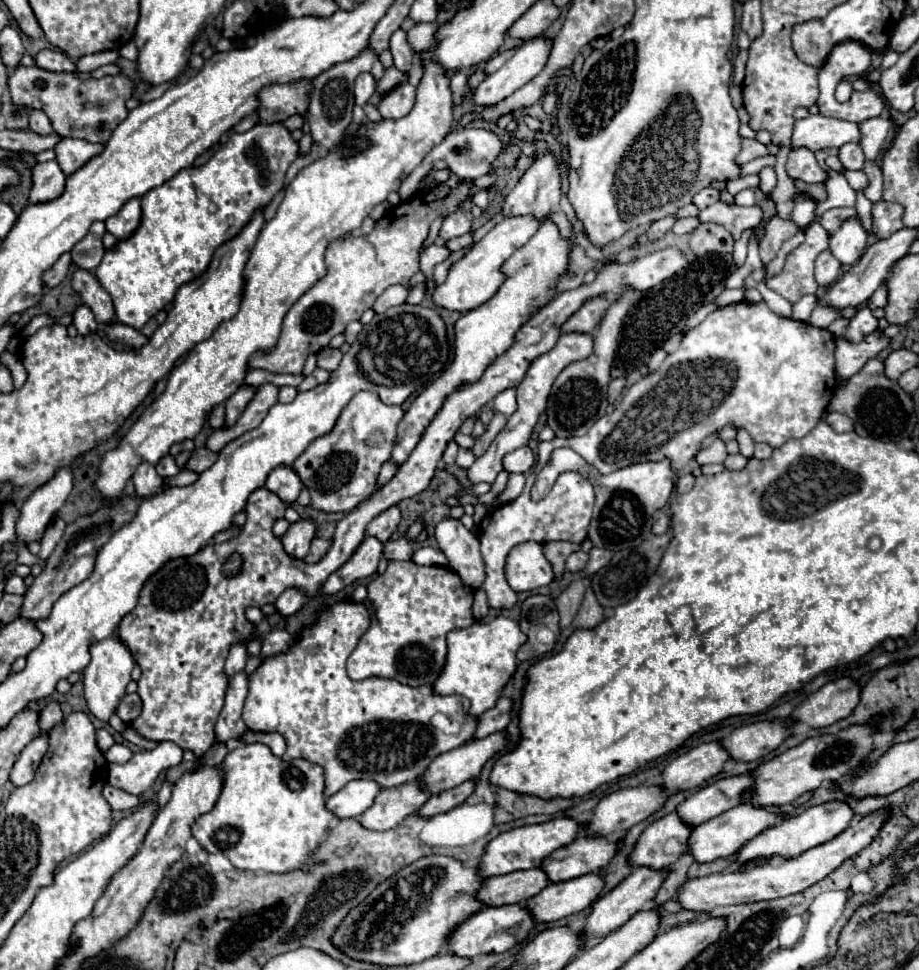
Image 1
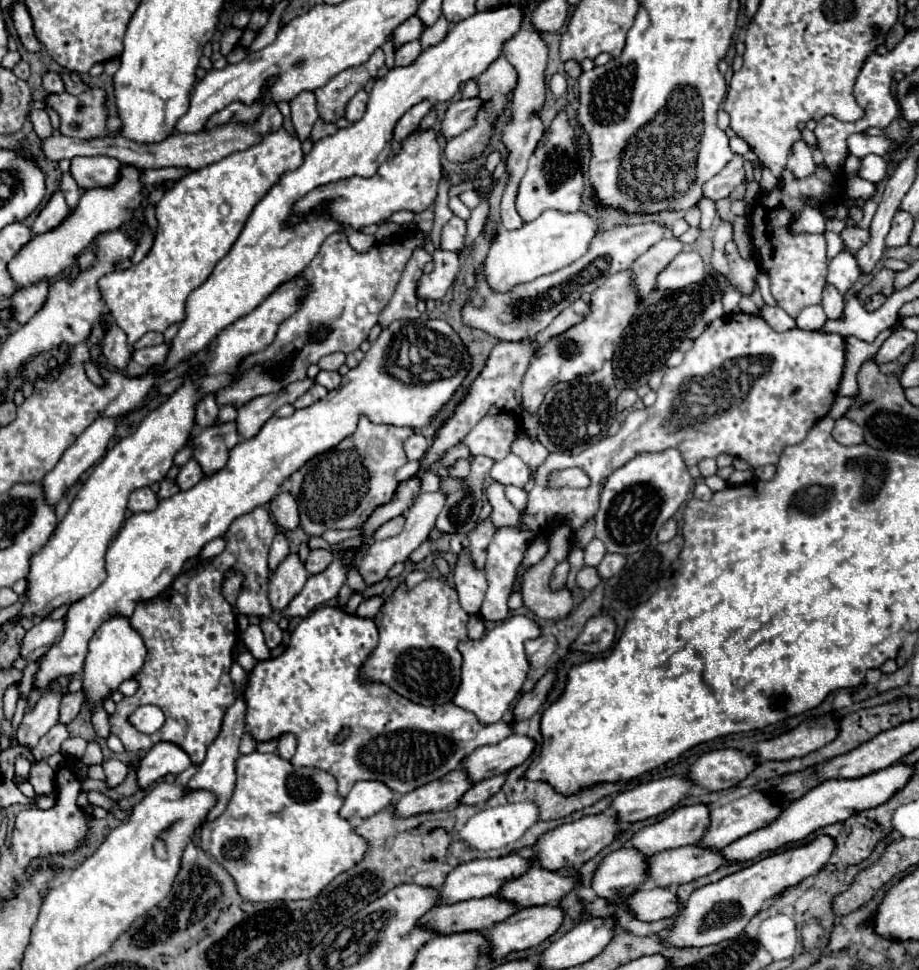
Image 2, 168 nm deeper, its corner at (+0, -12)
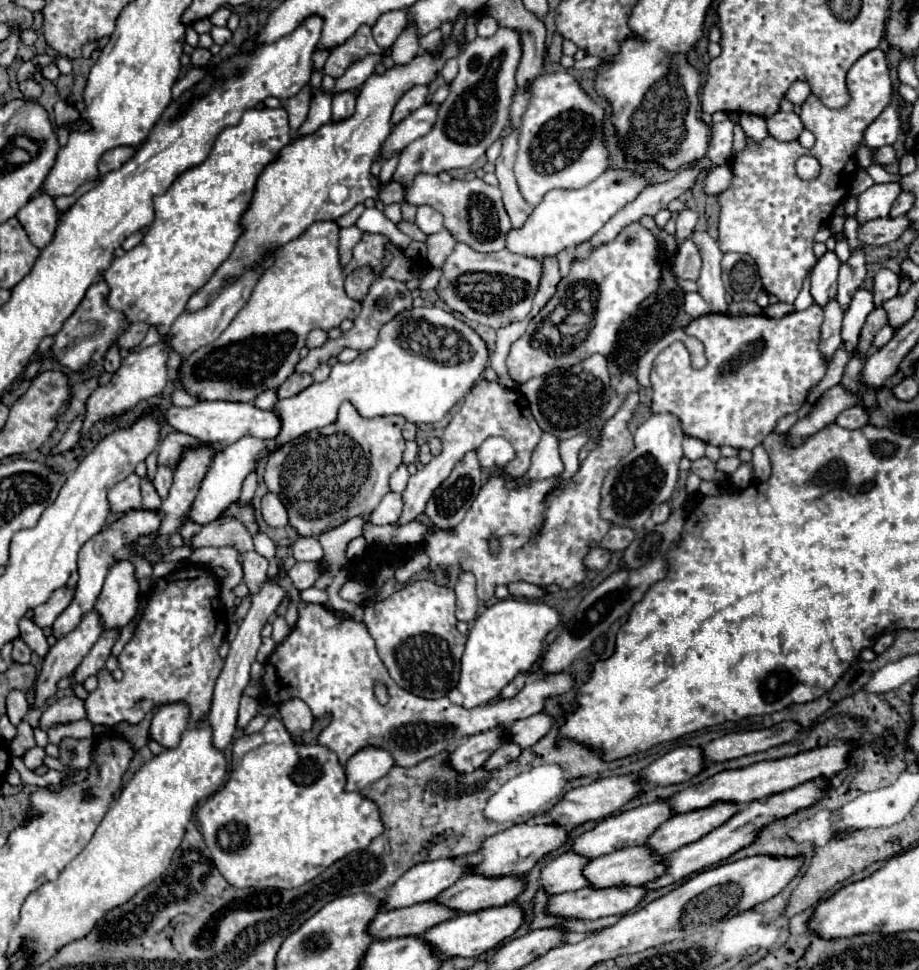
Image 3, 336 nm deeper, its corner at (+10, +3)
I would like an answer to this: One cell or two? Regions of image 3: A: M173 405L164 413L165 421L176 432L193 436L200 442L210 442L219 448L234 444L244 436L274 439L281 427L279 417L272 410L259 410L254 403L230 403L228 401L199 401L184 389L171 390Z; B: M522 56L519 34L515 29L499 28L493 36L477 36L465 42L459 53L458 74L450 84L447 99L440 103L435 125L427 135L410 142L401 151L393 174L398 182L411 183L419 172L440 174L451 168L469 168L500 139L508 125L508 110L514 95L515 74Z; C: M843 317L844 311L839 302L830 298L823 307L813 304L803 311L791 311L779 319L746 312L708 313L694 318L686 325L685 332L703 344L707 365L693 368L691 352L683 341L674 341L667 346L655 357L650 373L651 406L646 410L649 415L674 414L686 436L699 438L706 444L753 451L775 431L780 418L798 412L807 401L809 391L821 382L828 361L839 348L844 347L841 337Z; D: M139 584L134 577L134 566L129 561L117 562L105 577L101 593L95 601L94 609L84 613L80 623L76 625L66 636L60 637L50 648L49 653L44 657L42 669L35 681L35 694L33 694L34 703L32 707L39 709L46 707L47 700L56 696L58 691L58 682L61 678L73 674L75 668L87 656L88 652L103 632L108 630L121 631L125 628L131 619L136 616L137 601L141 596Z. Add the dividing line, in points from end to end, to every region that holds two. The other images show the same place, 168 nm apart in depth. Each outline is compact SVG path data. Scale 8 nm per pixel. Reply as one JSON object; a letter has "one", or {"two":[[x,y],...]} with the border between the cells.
{"A":{"two":[[200,401],[189,406],[173,405]]},"B":"one","C":{"two":[[823,307],[823,320],[820,326],[818,350],[828,360]]},"D":{"two":[[94,609],[101,622],[101,629],[103,631]]}}

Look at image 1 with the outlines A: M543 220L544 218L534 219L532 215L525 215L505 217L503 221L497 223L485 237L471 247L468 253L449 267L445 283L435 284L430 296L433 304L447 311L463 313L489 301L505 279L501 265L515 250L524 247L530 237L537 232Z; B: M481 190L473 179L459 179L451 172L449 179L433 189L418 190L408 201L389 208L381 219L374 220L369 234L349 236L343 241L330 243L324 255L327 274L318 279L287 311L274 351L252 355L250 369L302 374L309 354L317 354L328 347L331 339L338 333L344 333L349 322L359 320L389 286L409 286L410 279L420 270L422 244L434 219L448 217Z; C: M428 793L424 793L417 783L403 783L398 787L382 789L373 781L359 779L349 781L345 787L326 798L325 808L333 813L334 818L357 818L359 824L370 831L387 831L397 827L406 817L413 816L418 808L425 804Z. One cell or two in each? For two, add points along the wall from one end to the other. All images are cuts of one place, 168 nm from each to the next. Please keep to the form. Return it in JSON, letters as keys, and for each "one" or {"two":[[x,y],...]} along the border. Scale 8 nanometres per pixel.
{"A":"one","B":"one","C":{"two":[[381,788],[374,796],[373,802],[355,817]]}}

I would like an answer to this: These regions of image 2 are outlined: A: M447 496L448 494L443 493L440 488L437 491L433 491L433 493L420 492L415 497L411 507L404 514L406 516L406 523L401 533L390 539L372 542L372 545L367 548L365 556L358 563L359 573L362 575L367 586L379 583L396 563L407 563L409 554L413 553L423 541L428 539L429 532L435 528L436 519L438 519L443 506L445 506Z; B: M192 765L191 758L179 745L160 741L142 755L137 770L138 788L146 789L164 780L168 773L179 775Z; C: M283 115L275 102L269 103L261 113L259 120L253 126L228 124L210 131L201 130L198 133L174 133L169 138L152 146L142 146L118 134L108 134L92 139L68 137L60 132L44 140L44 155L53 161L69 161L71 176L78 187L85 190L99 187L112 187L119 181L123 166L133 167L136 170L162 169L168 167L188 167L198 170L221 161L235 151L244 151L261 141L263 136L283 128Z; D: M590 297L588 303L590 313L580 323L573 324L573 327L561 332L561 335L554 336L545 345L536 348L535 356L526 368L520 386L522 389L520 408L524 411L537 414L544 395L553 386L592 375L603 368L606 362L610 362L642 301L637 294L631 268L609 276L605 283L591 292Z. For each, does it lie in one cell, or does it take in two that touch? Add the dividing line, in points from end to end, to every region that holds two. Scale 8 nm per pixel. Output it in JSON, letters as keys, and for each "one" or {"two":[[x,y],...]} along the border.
{"A":"one","B":"one","C":{"two":[[69,161],[80,155],[102,154],[113,156],[124,165]]},"D":"one"}

